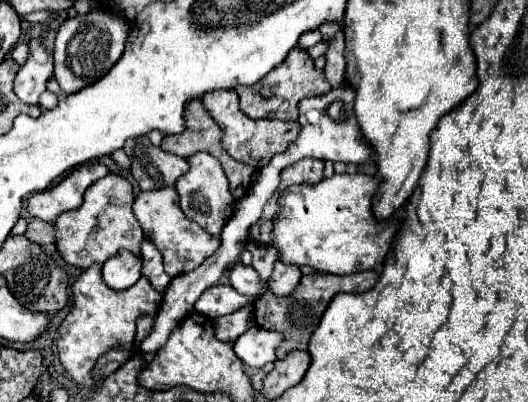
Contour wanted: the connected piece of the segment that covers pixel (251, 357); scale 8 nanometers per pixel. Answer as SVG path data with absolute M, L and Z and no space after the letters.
M255 325L235 341L235 353L245 365L259 369L265 363L273 363L277 359L275 347L279 343L281 343L279 333L269 333Z

